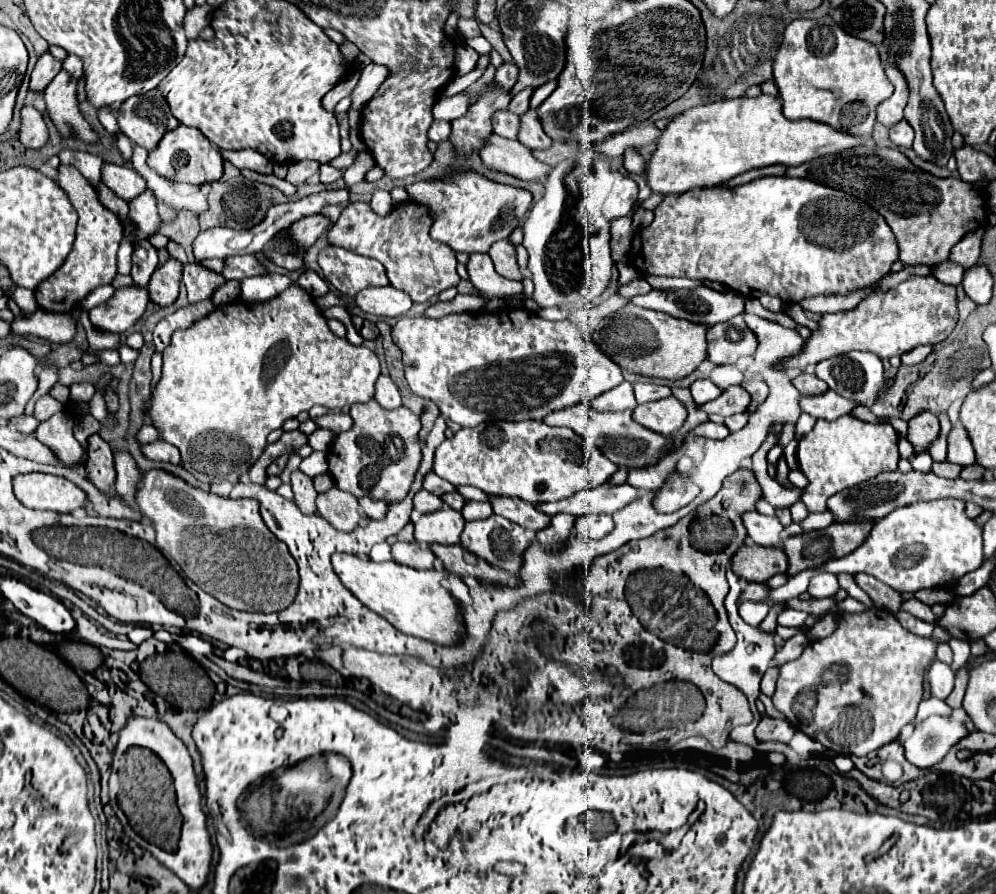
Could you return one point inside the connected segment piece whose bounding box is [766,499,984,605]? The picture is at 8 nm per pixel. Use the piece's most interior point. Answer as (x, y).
(931, 544)

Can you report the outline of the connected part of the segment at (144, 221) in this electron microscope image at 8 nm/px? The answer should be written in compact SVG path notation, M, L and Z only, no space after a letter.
M146 189L146 191L140 193L138 197L130 199L130 201L128 201L128 207L130 207L128 217L130 217L130 221L132 221L134 227L136 227L136 237L134 237L134 241L148 239L148 235L152 235L152 233L158 231L160 217L158 217L154 193L152 193L150 189Z

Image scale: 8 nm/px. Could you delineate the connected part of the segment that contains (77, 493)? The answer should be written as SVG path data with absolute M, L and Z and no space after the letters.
M46 473L18 475L14 479L14 495L30 509L48 509L58 513L72 513L88 501L86 493L78 485Z

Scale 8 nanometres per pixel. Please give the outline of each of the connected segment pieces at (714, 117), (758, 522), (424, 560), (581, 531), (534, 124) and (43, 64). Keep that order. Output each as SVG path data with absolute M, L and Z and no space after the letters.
M780 95L738 97L692 107L674 117L664 129L646 167L646 181L654 193L686 193L696 187L716 187L750 169L766 165L802 165L862 145L864 139L812 119L790 121L782 113Z
M758 511L742 513L742 523L748 531L748 537L762 547L780 547L782 523L776 517L760 515Z
M396 541L392 545L392 559L400 561L402 565L410 565L414 569L432 569L436 555L430 551L430 547L420 543L402 543Z
M582 515L576 519L576 531L584 539L602 539L614 529L610 515Z
M530 109L526 113L526 117L522 117L522 129L520 129L520 135L518 135L518 141L522 141L528 149L550 149L552 145L552 139L544 133L538 117L536 117L536 111Z
M44 53L38 61L36 61L36 67L32 71L32 77L30 77L30 91L38 93L38 91L44 91L48 87L48 83L56 77L56 73L62 69L62 63L56 61L50 53Z

